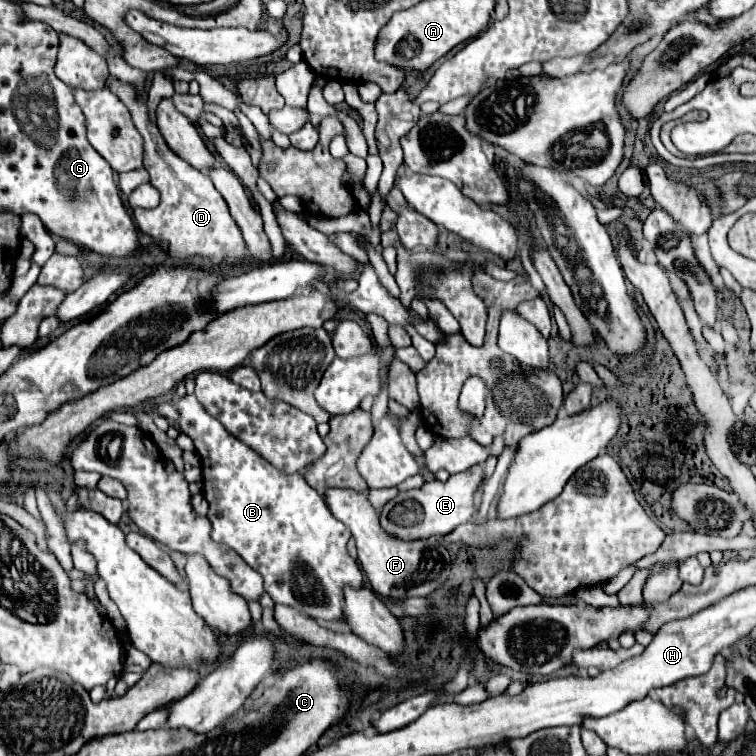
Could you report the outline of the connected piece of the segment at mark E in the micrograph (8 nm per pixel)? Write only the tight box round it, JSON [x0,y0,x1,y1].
[380,464,484,540]

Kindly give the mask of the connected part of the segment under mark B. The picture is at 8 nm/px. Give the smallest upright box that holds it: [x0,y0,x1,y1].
[170,394,364,620]

